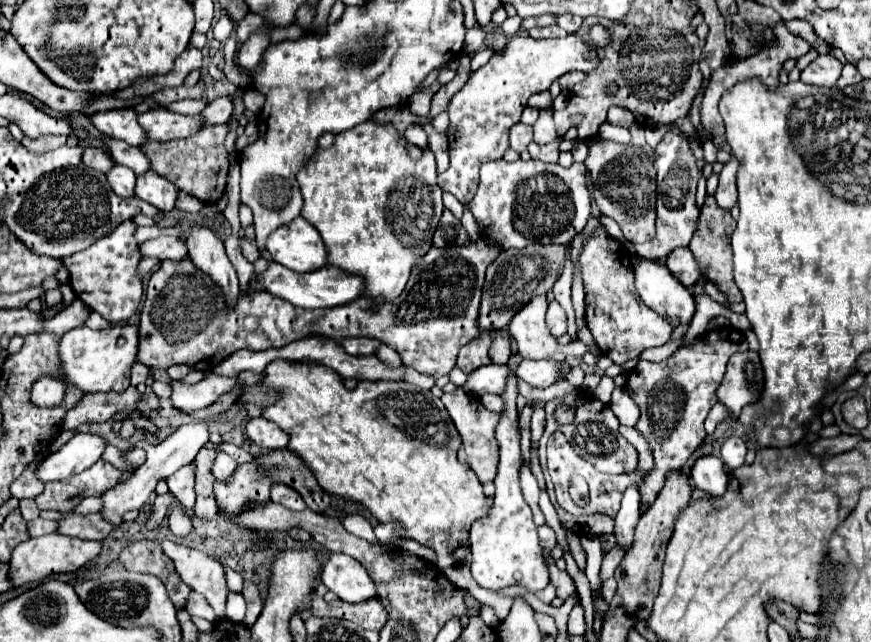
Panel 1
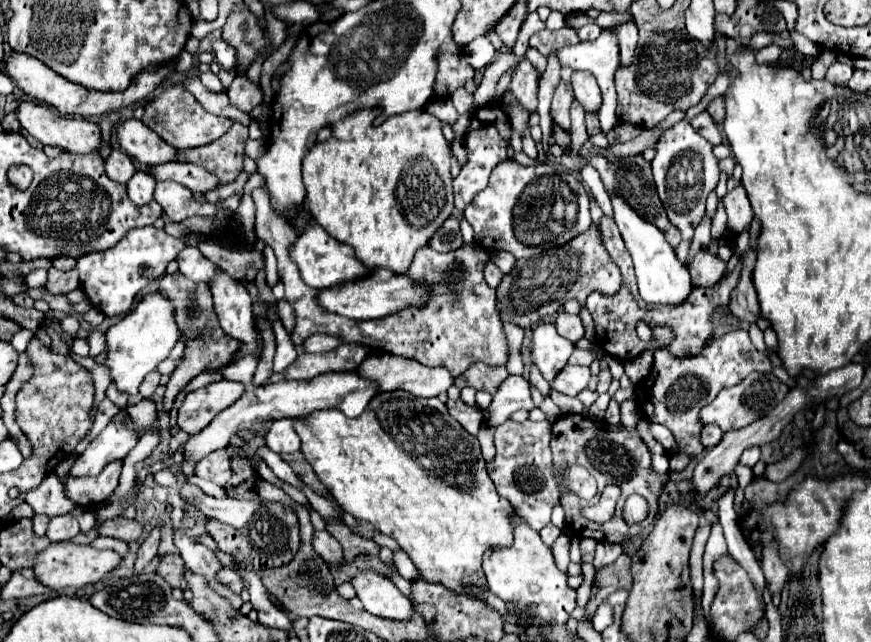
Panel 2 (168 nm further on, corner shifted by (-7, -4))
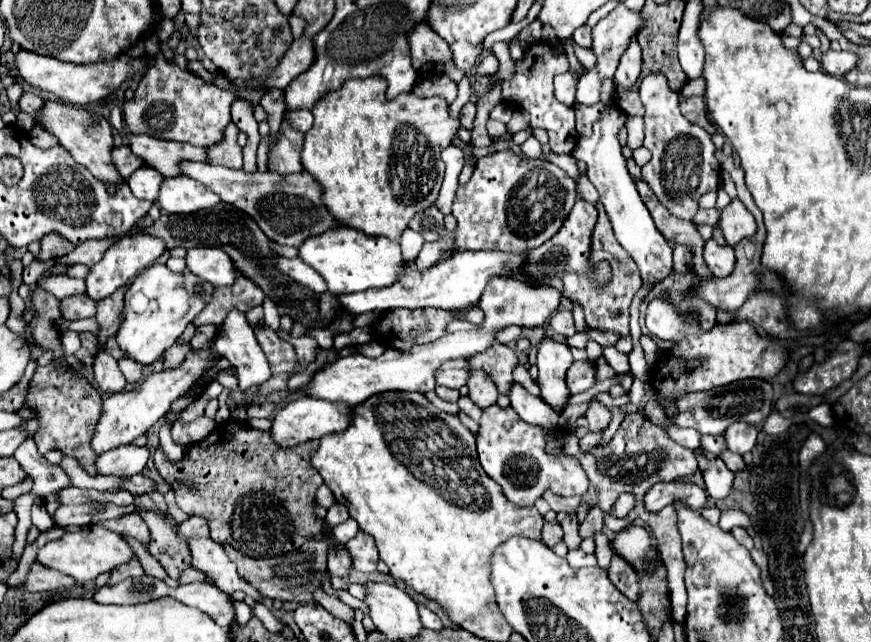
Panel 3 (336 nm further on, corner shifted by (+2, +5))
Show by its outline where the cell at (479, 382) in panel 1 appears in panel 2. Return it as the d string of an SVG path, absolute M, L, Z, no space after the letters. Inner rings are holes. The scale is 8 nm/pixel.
M507 376L501 382L501 388L493 394L491 406L485 410L485 420L489 426L499 426L505 422L515 410L525 408L527 412L533 408L529 382L523 376Z

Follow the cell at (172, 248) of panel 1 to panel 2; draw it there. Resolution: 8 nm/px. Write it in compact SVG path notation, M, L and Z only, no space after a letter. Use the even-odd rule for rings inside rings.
M187 246L179 256L177 256L177 264L179 264L179 272L183 276L187 276L193 282L205 282L209 284L217 266L213 262L209 262L197 248Z

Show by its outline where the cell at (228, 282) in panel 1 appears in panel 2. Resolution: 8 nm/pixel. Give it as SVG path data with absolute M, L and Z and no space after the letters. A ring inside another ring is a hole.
M219 268L217 274L213 276L213 282L209 282L213 302L215 302L215 312L219 316L221 328L241 340L241 354L257 352L255 344L255 326L253 326L253 312L251 312L251 296L249 290L245 288L245 282L229 278L229 274Z

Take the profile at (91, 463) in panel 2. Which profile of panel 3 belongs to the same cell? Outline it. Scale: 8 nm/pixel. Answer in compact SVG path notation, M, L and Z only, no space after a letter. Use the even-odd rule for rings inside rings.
M214 339L210 341L210 347L206 349L192 349L184 363L174 367L174 369L162 369L158 373L150 373L146 379L142 379L134 389L130 391L120 391L110 395L104 401L104 413L96 425L96 433L92 439L92 447L96 453L104 453L108 449L128 445L132 443L138 435L146 433L160 417L164 417L170 411L170 405L184 397L190 387L208 371L214 369L216 363L220 361L220 355L214 351Z

